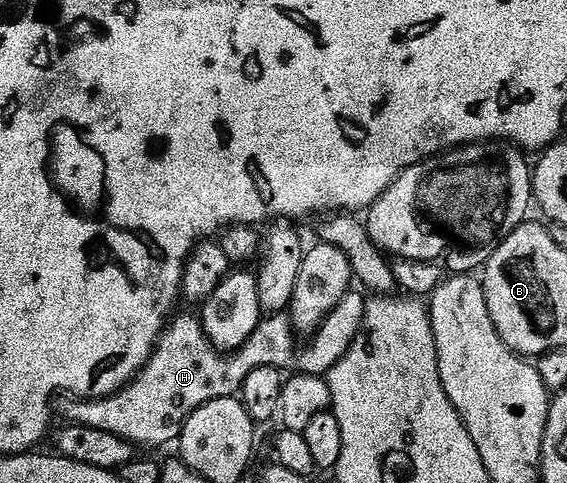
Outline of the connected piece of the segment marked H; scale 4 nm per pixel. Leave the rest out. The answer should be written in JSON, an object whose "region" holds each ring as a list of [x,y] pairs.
{"region":[[[348,292],[341,300],[341,304],[337,304],[337,308],[333,308],[330,316],[319,325],[319,330],[310,335],[308,342],[311,343],[304,350],[299,350],[298,344],[295,343],[297,331],[291,325],[291,319],[286,313],[264,317],[260,321],[259,327],[253,332],[253,336],[249,336],[249,340],[243,347],[224,354],[216,350],[215,345],[207,339],[203,331],[203,323],[196,315],[194,318],[191,314],[176,313],[164,326],[158,342],[155,343],[155,351],[151,353],[149,361],[143,365],[143,369],[116,394],[109,394],[106,398],[100,398],[90,403],[90,425],[96,426],[101,432],[109,432],[113,436],[117,436],[136,448],[167,446],[170,442],[172,445],[182,434],[183,425],[187,423],[189,416],[193,416],[193,412],[197,412],[197,408],[218,398],[236,397],[243,389],[245,376],[249,376],[249,372],[253,372],[253,368],[277,368],[284,372],[325,376],[342,360],[345,352],[351,347],[353,340],[363,327],[363,313],[368,299],[362,293],[359,293],[360,295],[355,293]]]}

